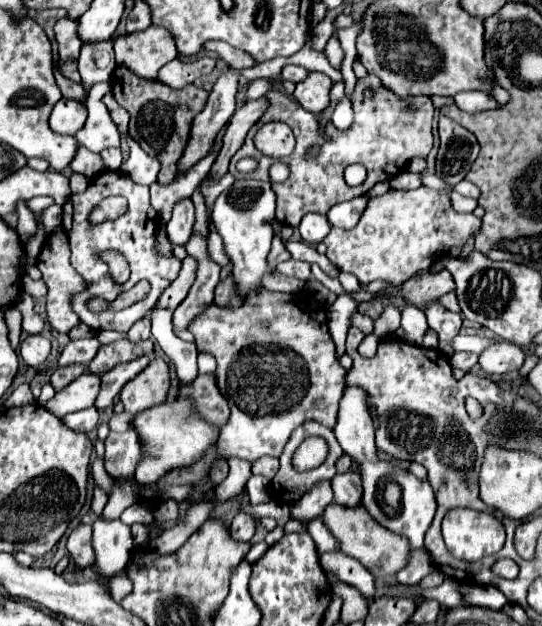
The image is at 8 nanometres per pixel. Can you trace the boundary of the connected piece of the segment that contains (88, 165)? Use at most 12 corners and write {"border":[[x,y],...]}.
{"border":[[80,146],[70,168],[94,178],[104,170],[98,154]]}

